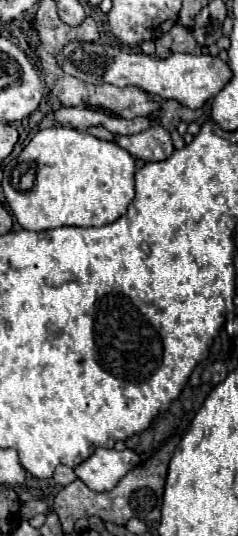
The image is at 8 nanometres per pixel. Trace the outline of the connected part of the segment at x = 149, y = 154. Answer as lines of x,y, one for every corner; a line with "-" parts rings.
160,125
148,127
136,135
114,135
114,141
130,155
144,161
164,161
174,153
172,137

